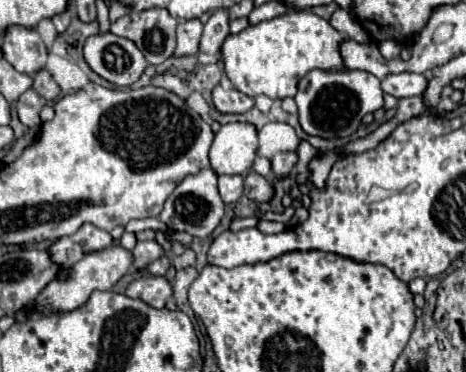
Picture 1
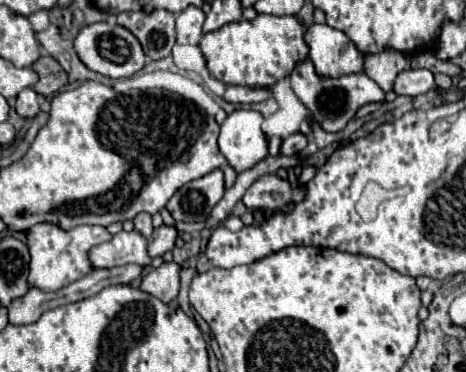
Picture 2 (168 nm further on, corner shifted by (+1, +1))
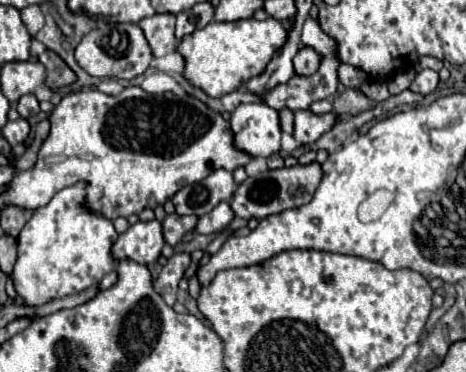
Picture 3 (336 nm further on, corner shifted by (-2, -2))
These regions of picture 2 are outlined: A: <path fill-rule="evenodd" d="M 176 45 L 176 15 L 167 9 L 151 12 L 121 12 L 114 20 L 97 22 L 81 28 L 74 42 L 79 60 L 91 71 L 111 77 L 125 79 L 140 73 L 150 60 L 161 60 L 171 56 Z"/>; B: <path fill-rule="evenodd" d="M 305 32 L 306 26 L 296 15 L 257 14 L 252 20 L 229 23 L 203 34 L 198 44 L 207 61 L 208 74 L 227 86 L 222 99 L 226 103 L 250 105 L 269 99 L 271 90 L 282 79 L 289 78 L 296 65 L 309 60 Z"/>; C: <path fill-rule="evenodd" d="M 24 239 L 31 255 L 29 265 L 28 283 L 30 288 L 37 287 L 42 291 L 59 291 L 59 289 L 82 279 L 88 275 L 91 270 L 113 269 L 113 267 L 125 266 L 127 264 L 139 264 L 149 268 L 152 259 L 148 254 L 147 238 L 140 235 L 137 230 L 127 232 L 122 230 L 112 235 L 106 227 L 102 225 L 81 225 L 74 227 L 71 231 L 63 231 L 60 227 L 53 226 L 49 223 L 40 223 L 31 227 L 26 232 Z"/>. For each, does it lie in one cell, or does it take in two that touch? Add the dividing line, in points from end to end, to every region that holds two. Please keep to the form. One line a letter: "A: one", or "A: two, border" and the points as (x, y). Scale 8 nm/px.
A: two, border (114, 19), (117, 24), (124, 26), (137, 39), (142, 52), (149, 60)
B: two, border (227, 86), (258, 86), (270, 90)
C: two, border (112, 235), (109, 240), (96, 244), (87, 252), (87, 258), (92, 269)

